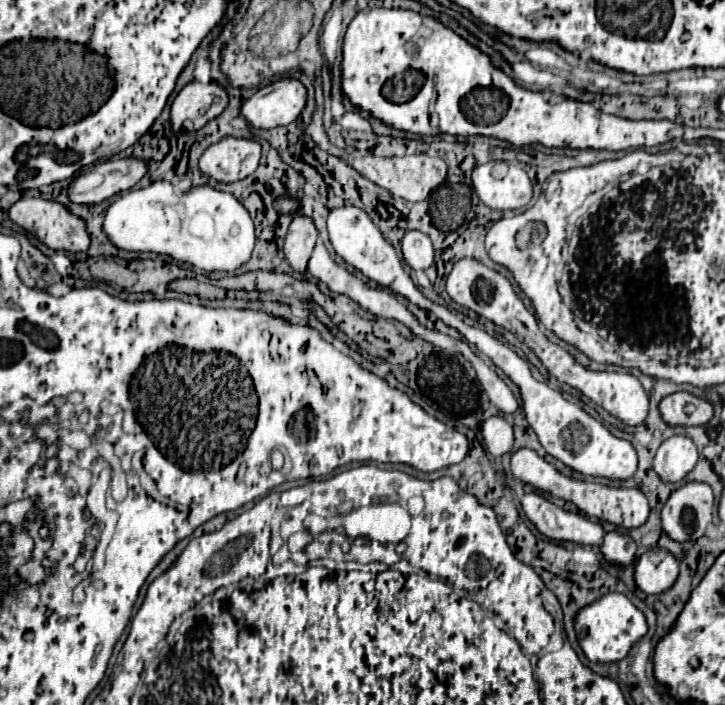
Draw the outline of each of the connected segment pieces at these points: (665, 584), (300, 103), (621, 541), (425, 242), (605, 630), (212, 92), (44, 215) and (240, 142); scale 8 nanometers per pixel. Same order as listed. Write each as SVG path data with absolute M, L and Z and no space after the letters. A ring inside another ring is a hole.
M665 549L645 551L635 563L635 583L647 595L657 595L673 587L679 575L677 559Z
M279 79L261 87L241 105L241 117L257 129L273 129L293 123L305 107L307 89L297 79Z
M617 531L607 533L601 545L601 553L605 561L615 567L629 567L635 561L635 551L637 551L635 541L629 535Z
M409 231L401 239L401 251L403 251L403 261L419 271L419 269L429 269L433 265L433 245L429 237L421 231Z
M607 593L577 613L575 631L579 645L591 663L617 663L627 657L633 643L645 637L647 621L645 615L623 593Z
M189 83L171 103L171 127L179 131L183 121L191 121L195 129L201 129L207 121L219 117L225 107L227 93L217 83ZM201 107L207 107L205 115L199 113Z
M23 197L17 203L9 207L9 219L23 227L25 231L33 233L43 245L55 251L67 251L67 253L81 253L89 249L89 235L85 231L85 223L69 213L61 203L57 201L47 201L47 199L37 199L37 197Z
M225 137L211 145L199 159L201 175L219 183L233 183L249 177L261 159L261 145L253 139Z

